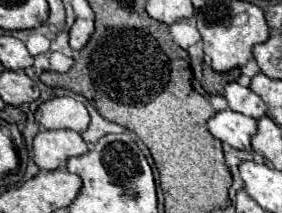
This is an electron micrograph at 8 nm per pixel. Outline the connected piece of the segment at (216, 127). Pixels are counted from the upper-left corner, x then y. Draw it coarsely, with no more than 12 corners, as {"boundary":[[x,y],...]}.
{"boundary":[[233,110],[209,118],[217,140],[249,150],[257,120]]}

